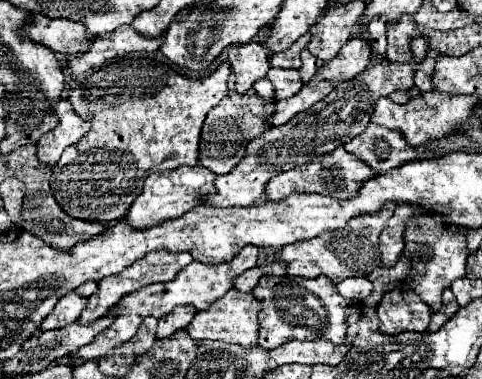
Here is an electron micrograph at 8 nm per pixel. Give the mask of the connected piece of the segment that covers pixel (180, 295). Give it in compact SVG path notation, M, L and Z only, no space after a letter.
M245 246L231 262L223 262L223 264L199 264L197 260L193 260L187 268L183 268L175 280L171 282L163 282L163 284L151 284L147 288L139 288L131 294L127 294L117 306L119 306L119 316L115 318L115 322L103 330L99 336L95 336L95 340L87 346L83 346L79 352L79 356L83 360L97 360L103 354L107 354L109 348L121 346L127 340L131 340L139 328L139 324L143 322L143 318L153 316L153 318L163 318L165 314L169 314L173 308L177 306L195 306L197 310L205 310L209 308L217 298L221 298L223 294L227 294L227 290L233 288L233 280L237 276L241 276L245 270L253 268L257 264L257 248L255 246Z

